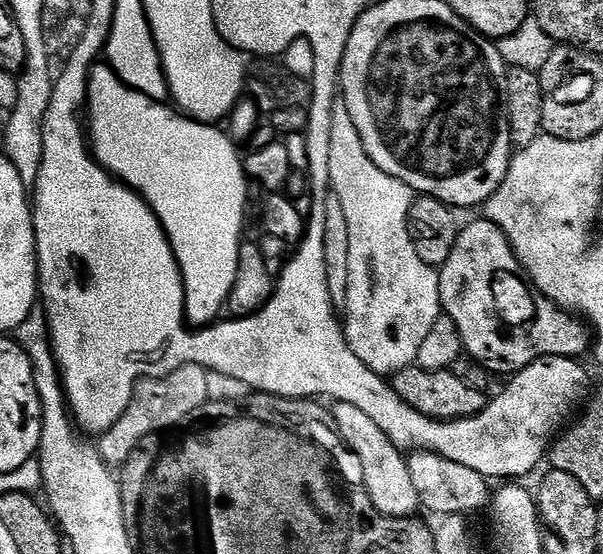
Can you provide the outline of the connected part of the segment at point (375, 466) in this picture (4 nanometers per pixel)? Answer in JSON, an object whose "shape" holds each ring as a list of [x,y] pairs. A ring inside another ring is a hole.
{"shape":[[[335,402],[331,410],[334,427],[345,445],[358,455],[362,464],[363,483],[367,487],[371,501],[380,513],[388,517],[406,517],[419,510],[419,497],[410,478],[405,456],[393,445],[393,441],[379,430],[378,425],[358,407],[350,403]]]}

